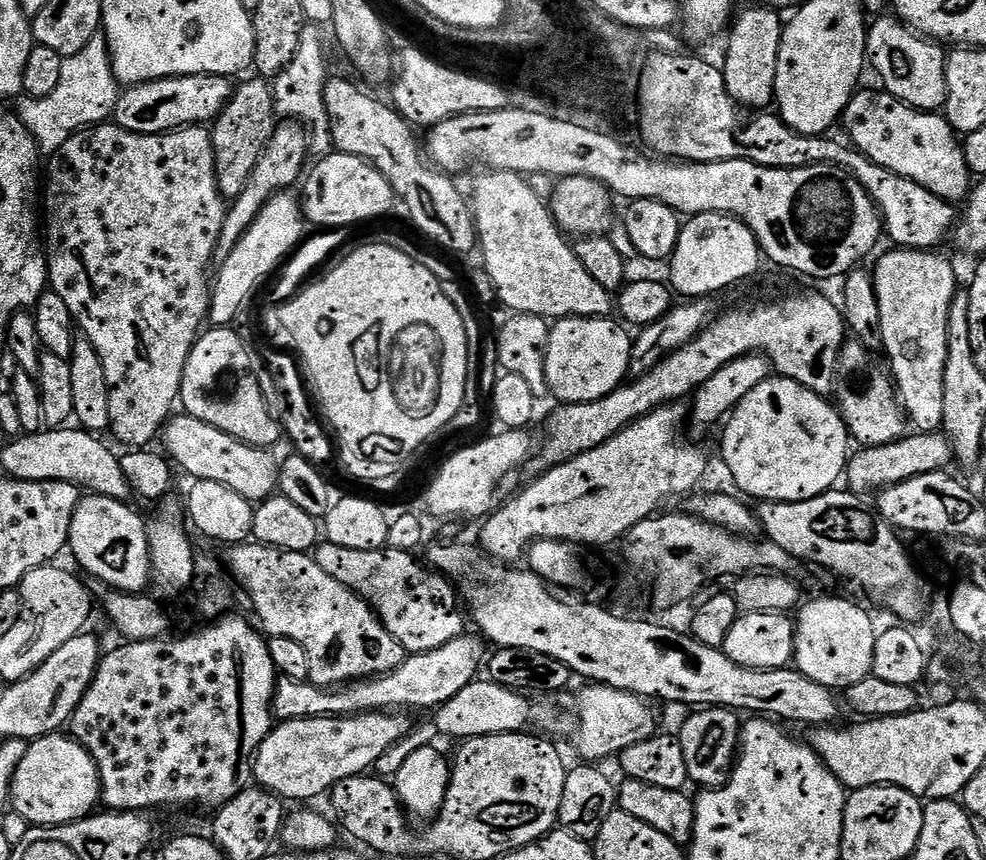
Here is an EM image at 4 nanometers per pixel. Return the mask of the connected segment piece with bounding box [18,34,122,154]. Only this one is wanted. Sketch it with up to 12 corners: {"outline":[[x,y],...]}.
{"outline":[[108,42],[65,56],[46,98],[18,115],[41,153],[113,119],[121,85]]}

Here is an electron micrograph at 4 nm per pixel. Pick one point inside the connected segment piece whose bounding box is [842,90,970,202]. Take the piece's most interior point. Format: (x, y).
(922, 146)

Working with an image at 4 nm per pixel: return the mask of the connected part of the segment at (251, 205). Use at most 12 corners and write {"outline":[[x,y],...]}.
{"outline":[[277,123],[216,239],[229,256],[264,205],[306,168],[305,125]]}

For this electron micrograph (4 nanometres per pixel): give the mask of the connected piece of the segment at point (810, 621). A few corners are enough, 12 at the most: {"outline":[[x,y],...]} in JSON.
{"outline":[[820,596],[795,621],[796,671],[833,690],[871,676],[867,610]]}

